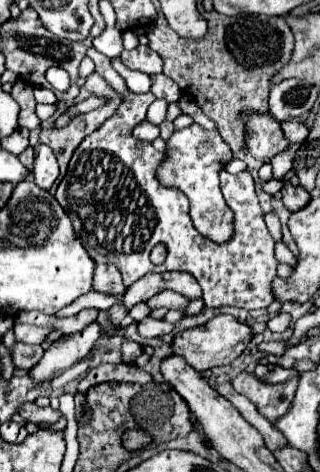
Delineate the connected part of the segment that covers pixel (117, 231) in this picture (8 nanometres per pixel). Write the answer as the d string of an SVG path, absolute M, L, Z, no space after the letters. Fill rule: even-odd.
M93 46L87 50L87 56L95 62L95 72L105 76L111 88L123 96L119 112L79 144L69 162L69 172L55 194L61 208L71 218L77 238L89 250L89 256L93 260L115 260L125 286L131 286L147 272L187 272L199 282L203 302L209 308L267 308L273 302L271 280L277 276L279 262L273 254L273 238L263 222L263 210L251 174L247 170L237 176L225 170L221 172L223 198L235 212L235 236L227 244L203 240L191 224L187 196L163 188L159 180L155 180L155 168L159 160L163 160L163 154L157 152L151 142L135 140L131 134L133 128L145 120L147 108L155 96L151 92L129 92L125 80L113 70L111 60ZM157 244L167 248L167 258L161 266L155 266L149 260L149 254Z

